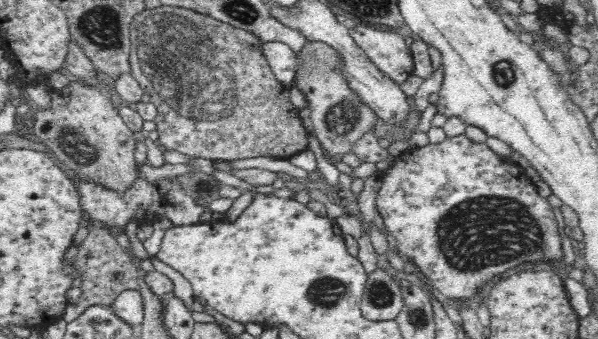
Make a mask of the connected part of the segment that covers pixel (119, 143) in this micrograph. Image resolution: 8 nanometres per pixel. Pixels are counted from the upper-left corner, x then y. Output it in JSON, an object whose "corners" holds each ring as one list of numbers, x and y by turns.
{"corners":[[72,78,68,86,60,90,52,88,50,93,52,93,52,108,50,110,39,108,32,119,33,138,48,146,57,162,69,172,89,179,95,184,101,184,104,188,118,194,132,188,143,176,140,169,142,164,138,163,134,156,138,150,138,142,130,128,120,118,117,109,112,107,110,99,100,93,96,86,78,83]]}

